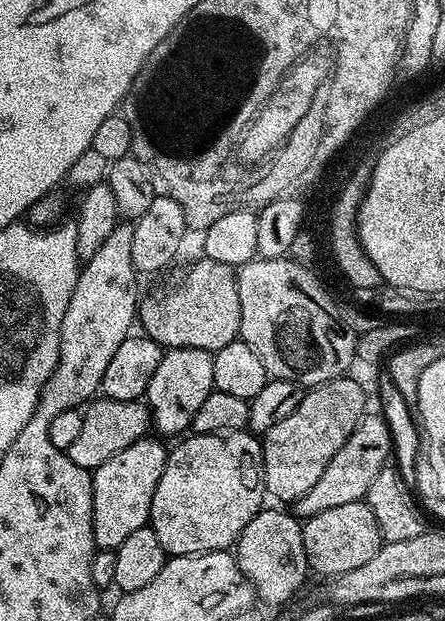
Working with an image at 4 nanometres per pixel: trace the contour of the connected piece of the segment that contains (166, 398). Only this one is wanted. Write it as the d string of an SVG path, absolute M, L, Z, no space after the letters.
M171 348L163 351L160 366L156 366L156 374L152 374L152 382L148 382L148 390L144 397L150 409L153 431L163 432L158 433L163 437L174 436L182 431L185 433L194 423L196 410L200 410L204 398L208 398L208 394L213 391L213 352L195 348Z

